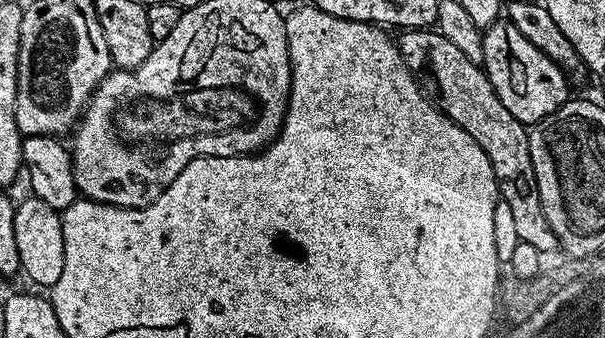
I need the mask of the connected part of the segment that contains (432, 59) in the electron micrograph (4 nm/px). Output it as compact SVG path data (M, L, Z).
M403 28L397 35L399 37L396 37L396 44L400 55L426 96L436 102L437 108L442 110L445 117L452 119L452 123L456 123L464 131L468 131L468 135L472 135L472 139L476 139L476 143L484 151L484 155L488 155L488 163L492 163L492 171L498 184L498 196L510 215L512 229L515 233L513 236L519 241L531 243L543 253L549 253L554 249L556 251L558 245L555 235L548 227L546 217L543 215L542 204L539 201L538 190L534 187L536 171L532 167L530 134L527 126L522 125L520 119L516 119L516 115L512 115L512 111L508 111L508 107L504 107L504 103L500 103L500 95L496 95L485 68L472 63L472 59L468 59L468 55L464 55L464 51L460 51L460 47L455 47L450 40L444 39L444 35L433 28Z

